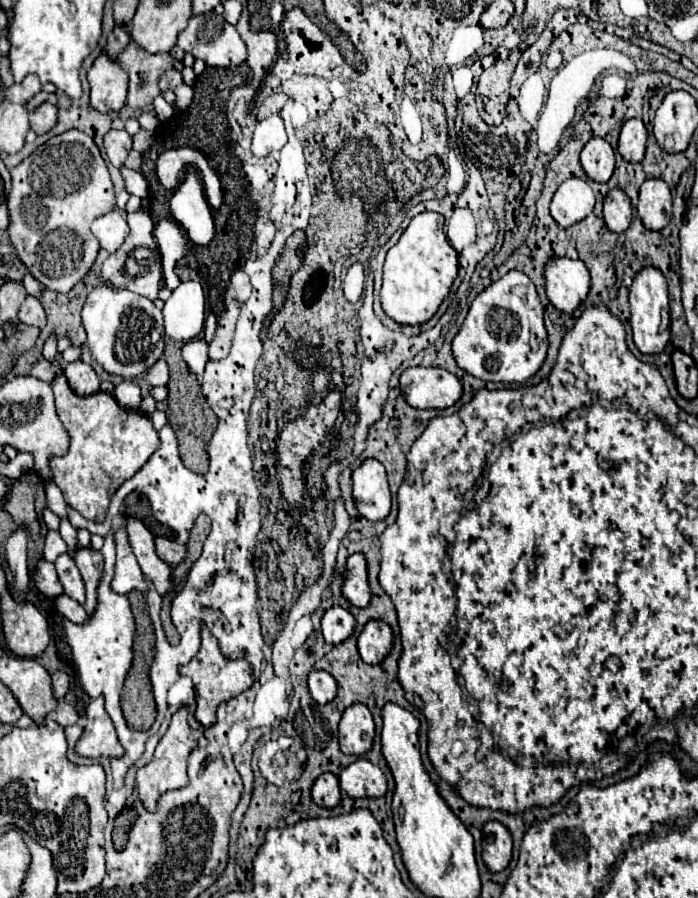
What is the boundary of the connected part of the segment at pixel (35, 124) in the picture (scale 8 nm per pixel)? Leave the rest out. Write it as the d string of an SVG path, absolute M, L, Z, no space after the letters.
M42 102L38 108L34 108L30 112L30 128L36 134L46 134L56 124L56 112L58 112L58 108L54 104Z

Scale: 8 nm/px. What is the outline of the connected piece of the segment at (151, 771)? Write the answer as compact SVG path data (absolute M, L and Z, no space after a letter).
M182 708L178 710L172 720L170 720L170 726L166 730L166 734L162 736L162 740L158 742L156 746L156 752L154 752L154 758L138 768L136 772L136 789L144 808L148 812L154 812L156 810L156 802L158 798L168 792L168 790L178 790L182 786L186 786L188 782L188 776L186 776L186 760L190 756L190 752L194 750L194 746L198 746L200 739L203 737L203 732L200 730L192 729L188 724L188 708Z

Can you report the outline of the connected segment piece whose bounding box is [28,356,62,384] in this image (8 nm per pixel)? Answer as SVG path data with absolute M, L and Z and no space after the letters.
M58 356L58 362L48 362L48 360L38 360L34 366L32 366L32 370L28 372L30 376L34 376L34 378L38 378L38 380L42 380L42 382L52 382L54 380L54 376L56 376L56 372L58 372L58 364L62 364L62 358Z

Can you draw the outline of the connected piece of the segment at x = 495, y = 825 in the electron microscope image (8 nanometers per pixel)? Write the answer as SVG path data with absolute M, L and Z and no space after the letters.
M486 822L482 838L482 860L490 872L502 872L512 858L510 830L500 822Z

